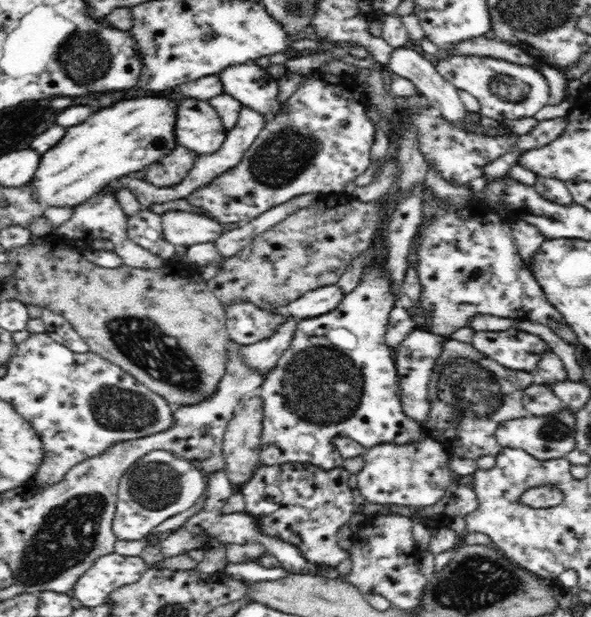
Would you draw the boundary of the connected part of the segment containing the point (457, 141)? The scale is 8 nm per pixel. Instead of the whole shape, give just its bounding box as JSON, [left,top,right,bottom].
[412,110,567,185]

